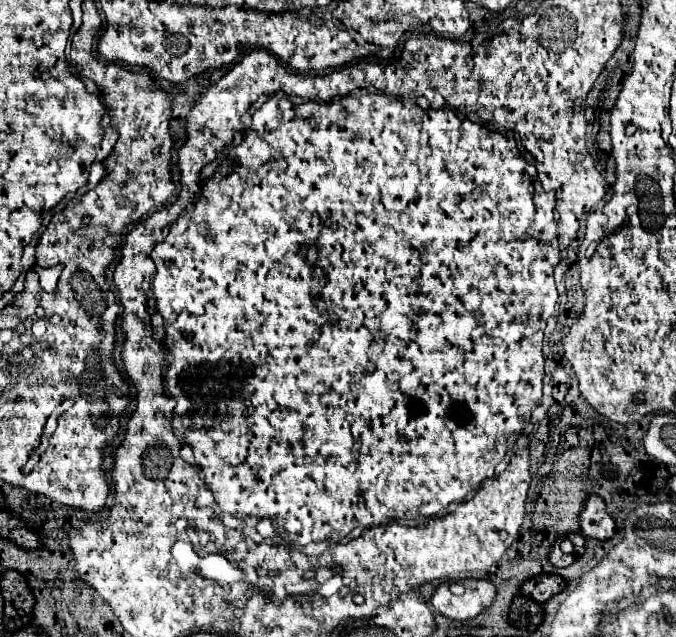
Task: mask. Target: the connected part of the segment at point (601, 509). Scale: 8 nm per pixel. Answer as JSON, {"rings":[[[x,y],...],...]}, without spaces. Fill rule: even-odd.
{"rings":[[[589,495],[585,499],[583,511],[579,513],[581,533],[593,539],[609,539],[615,533],[615,521],[605,511],[605,501],[599,495]]]}

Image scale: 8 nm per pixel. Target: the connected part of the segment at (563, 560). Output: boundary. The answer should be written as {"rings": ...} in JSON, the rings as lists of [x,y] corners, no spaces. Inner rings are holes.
{"rings":[[[555,541],[553,547],[551,547],[551,551],[549,551],[549,561],[551,561],[551,565],[555,565],[555,567],[567,567],[567,565],[571,565],[571,563],[575,561],[575,555],[563,553],[563,551],[559,549],[559,541]]]}

